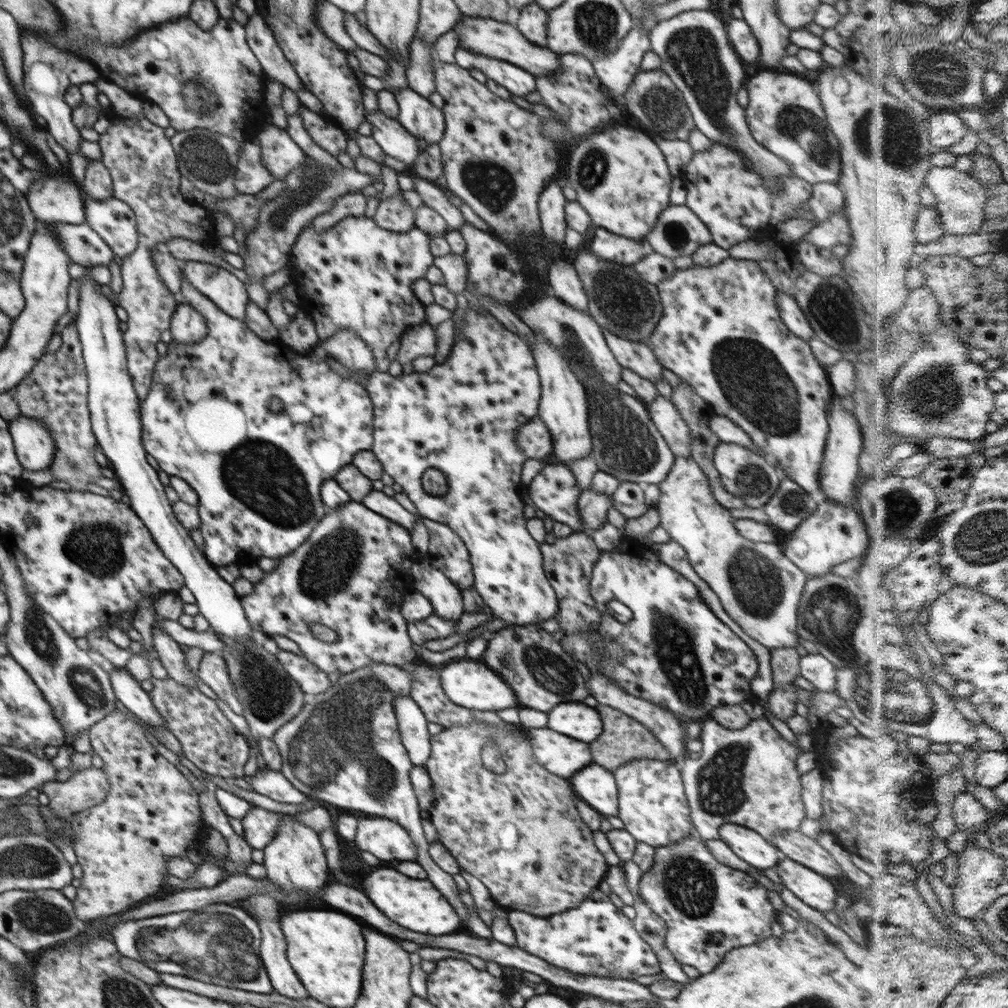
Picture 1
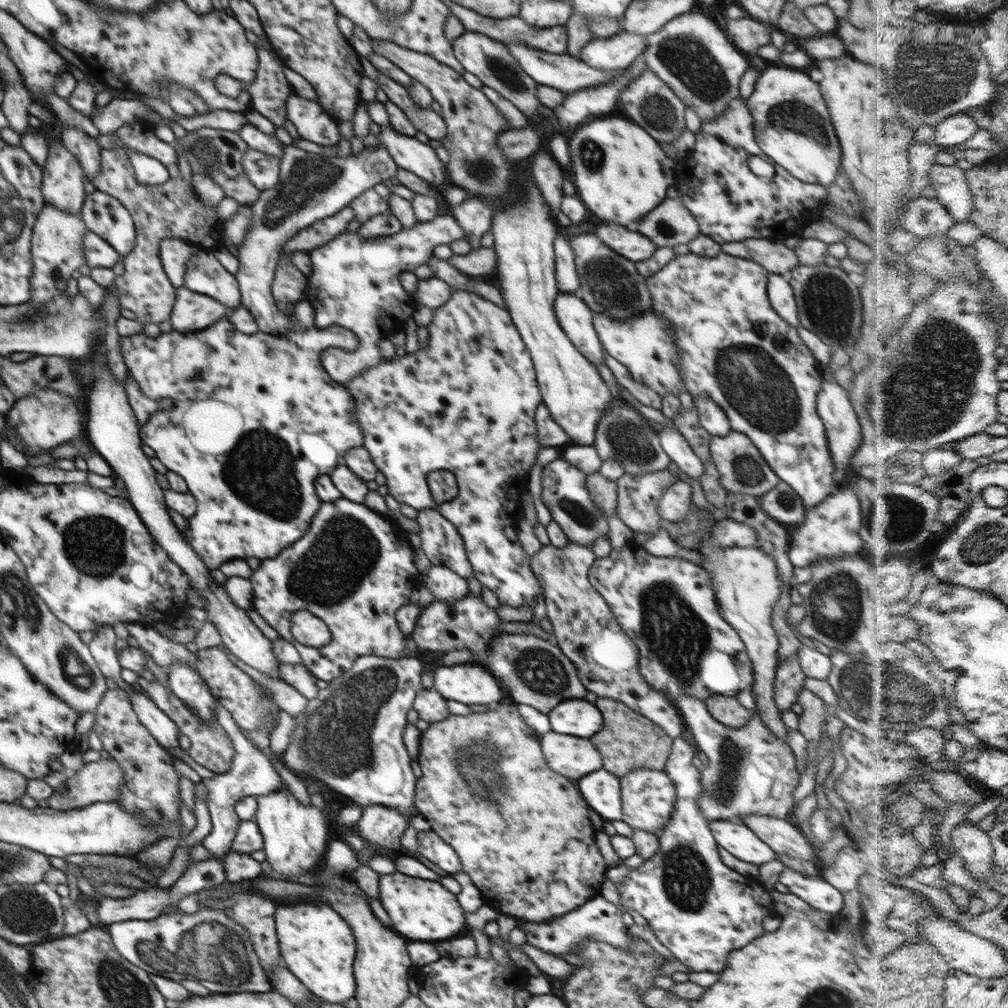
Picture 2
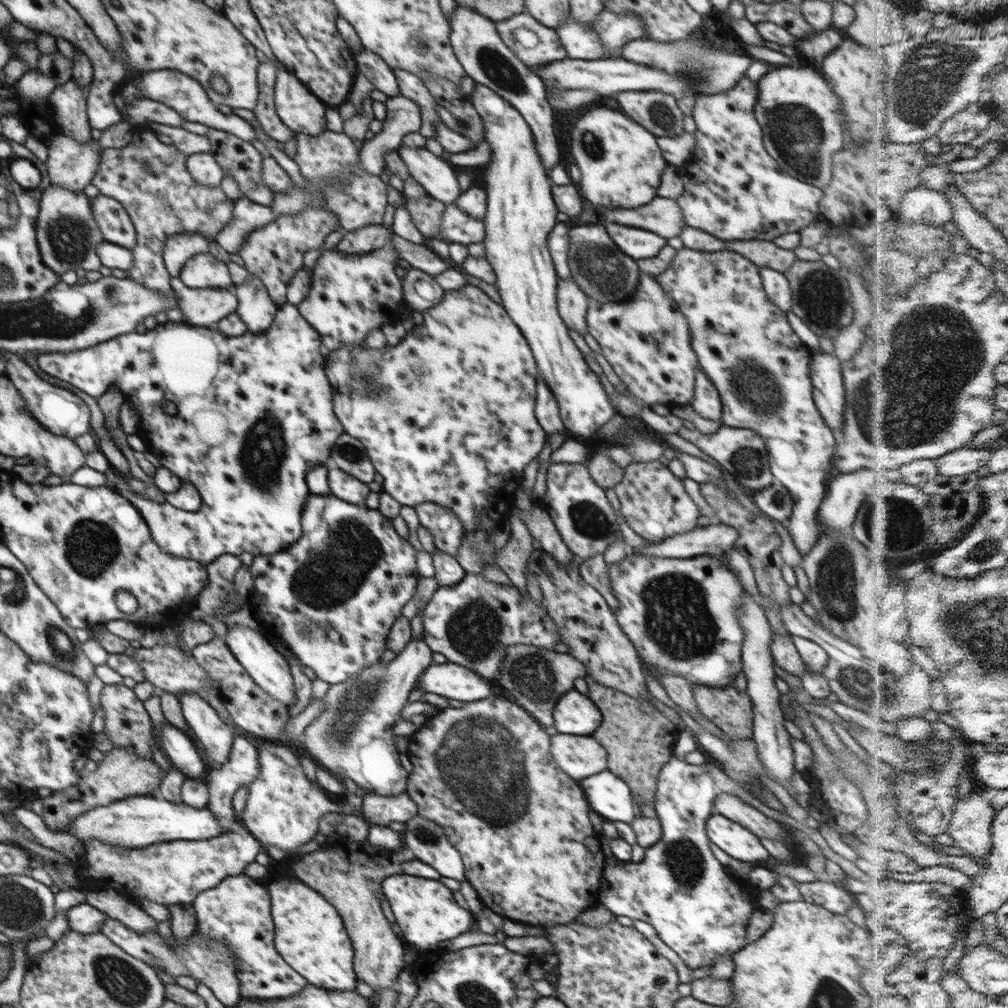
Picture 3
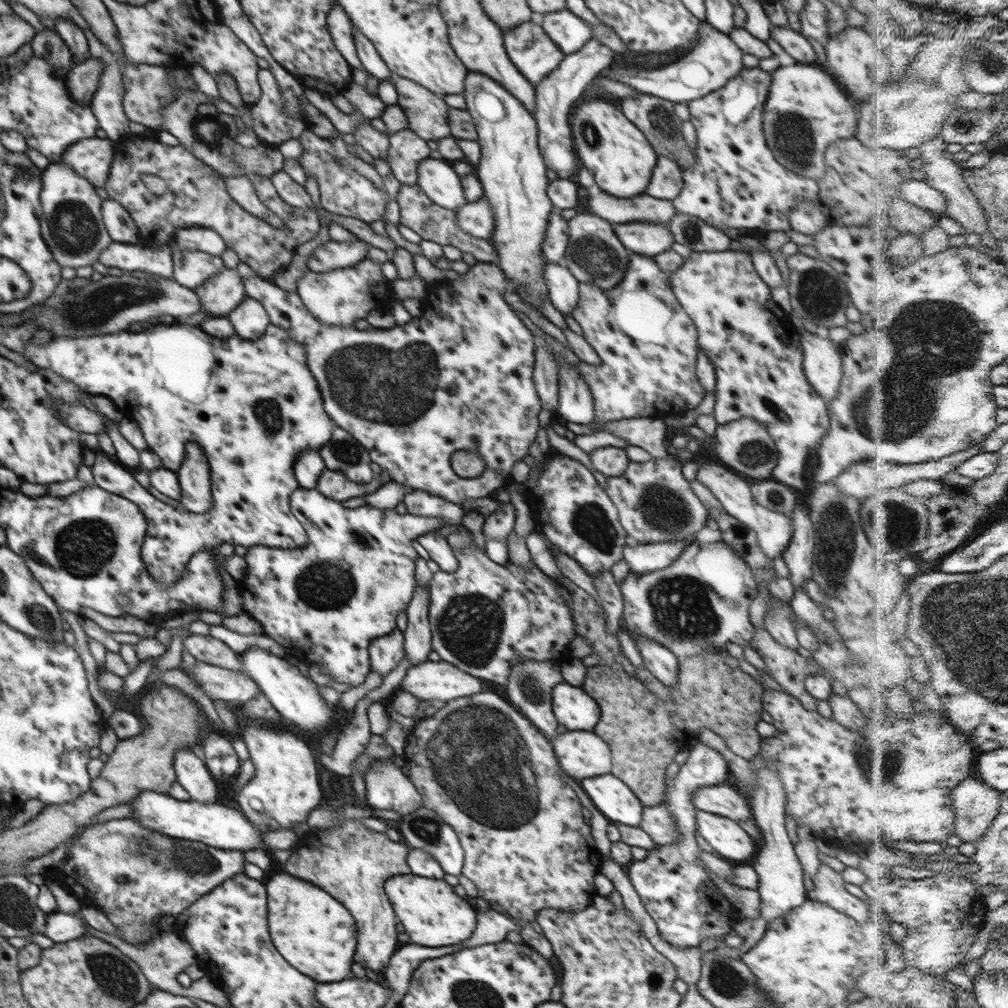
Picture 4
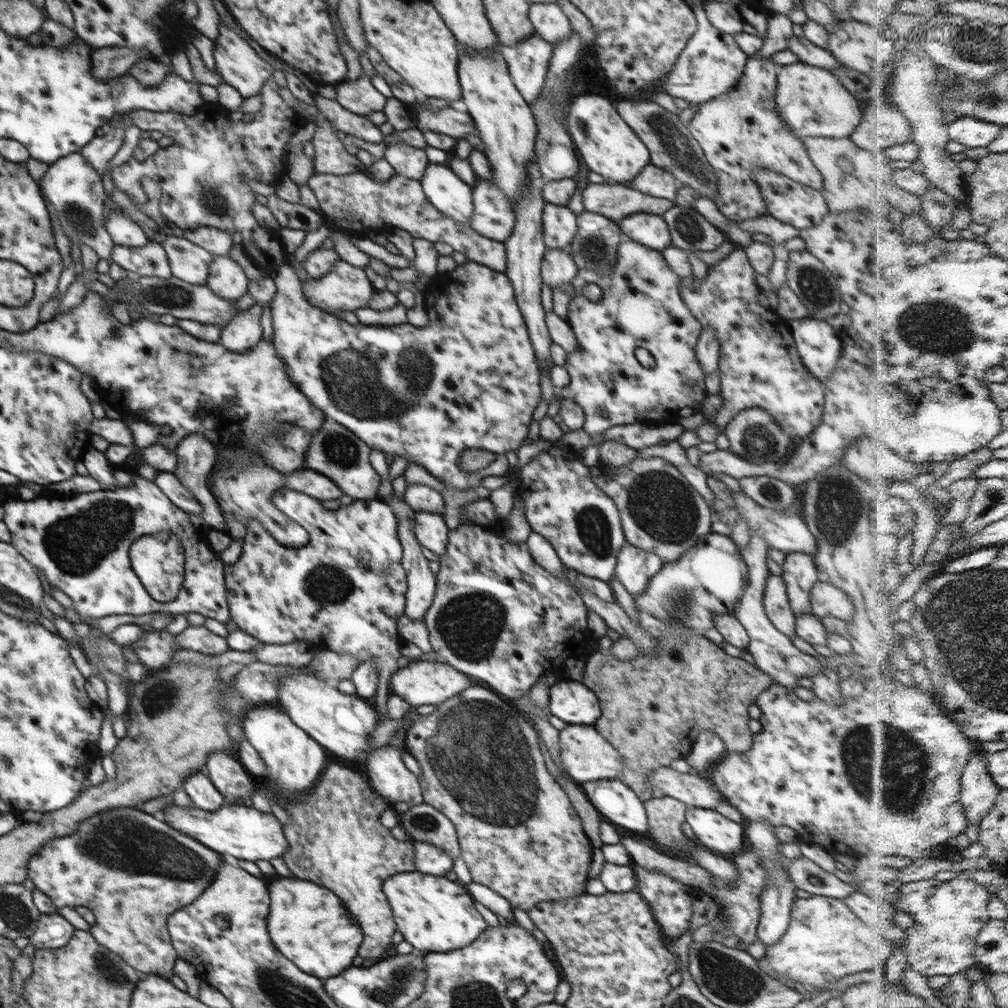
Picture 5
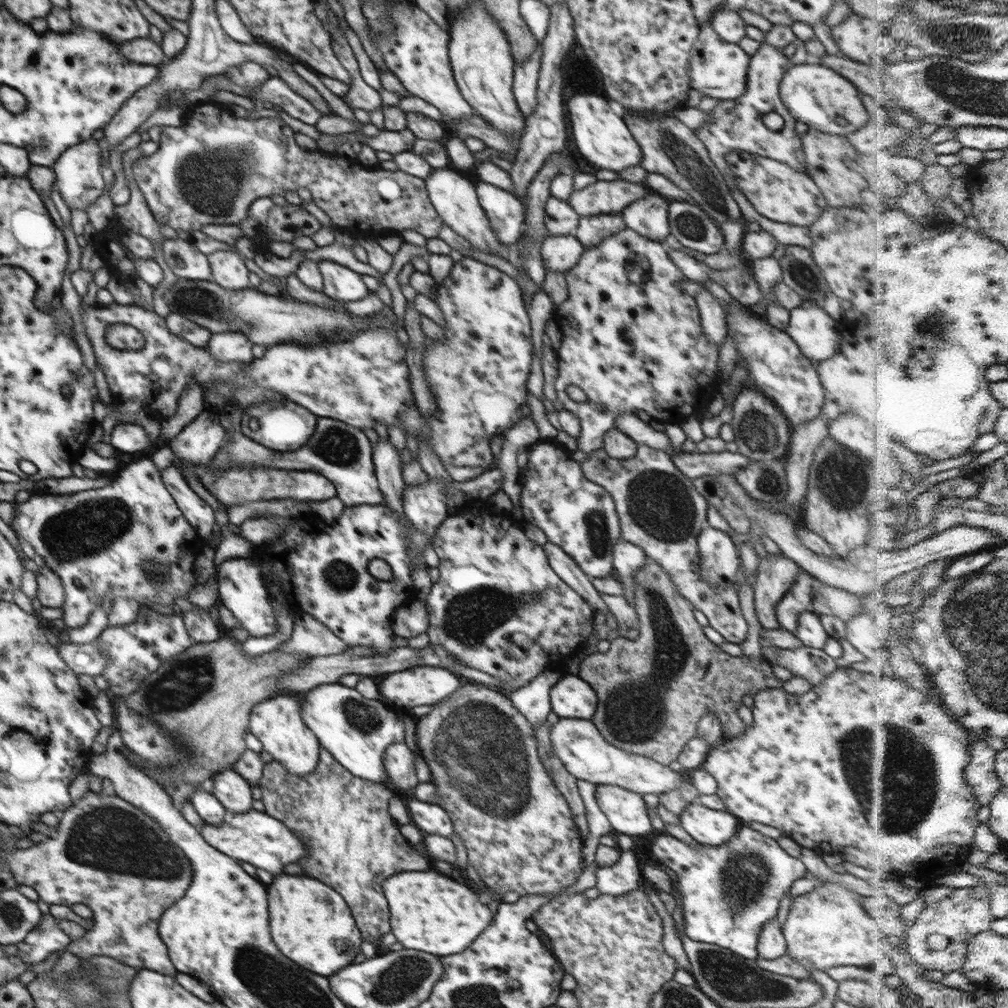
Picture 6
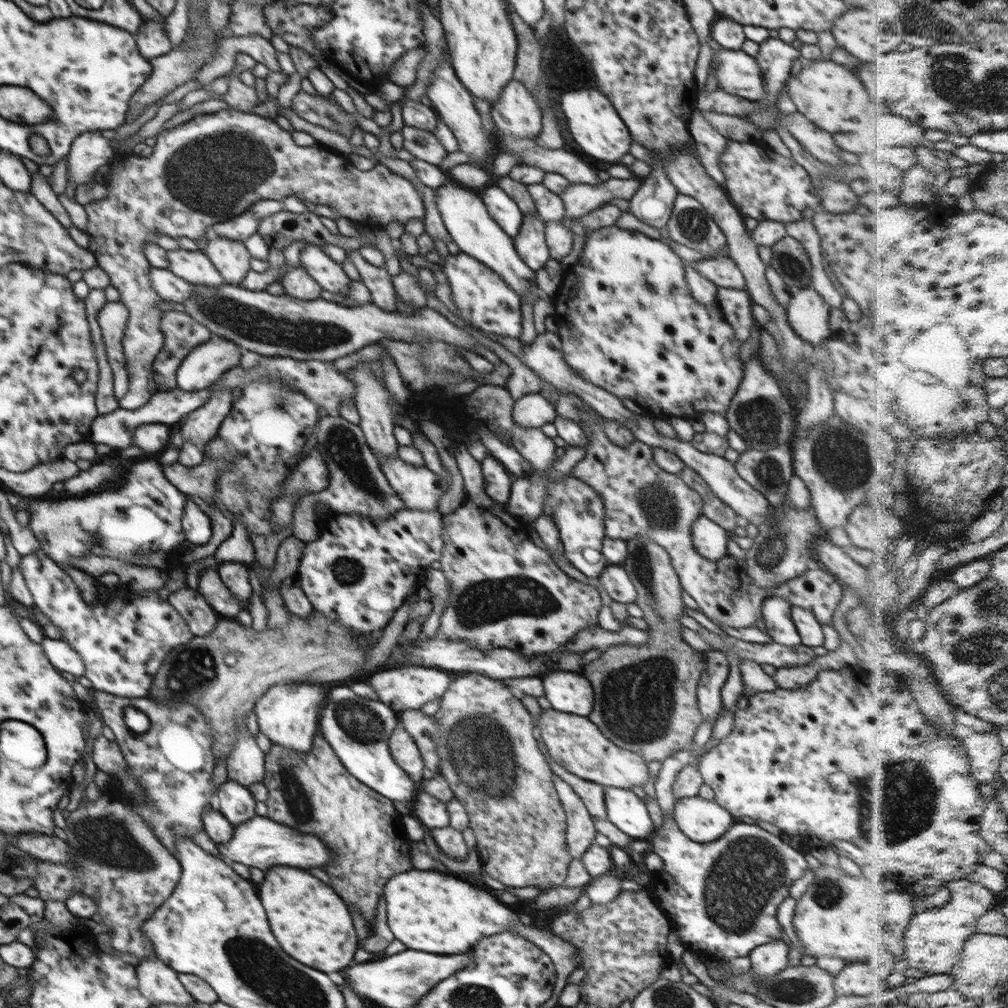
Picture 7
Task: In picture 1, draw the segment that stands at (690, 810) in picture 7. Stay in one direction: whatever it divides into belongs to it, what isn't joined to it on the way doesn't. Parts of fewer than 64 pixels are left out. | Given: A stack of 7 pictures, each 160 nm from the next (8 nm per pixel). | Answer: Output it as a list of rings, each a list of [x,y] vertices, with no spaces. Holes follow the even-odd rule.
[[[723,824],[720,826],[719,839],[726,842],[733,852],[755,869],[764,871],[772,868],[782,857],[772,842],[745,826]]]

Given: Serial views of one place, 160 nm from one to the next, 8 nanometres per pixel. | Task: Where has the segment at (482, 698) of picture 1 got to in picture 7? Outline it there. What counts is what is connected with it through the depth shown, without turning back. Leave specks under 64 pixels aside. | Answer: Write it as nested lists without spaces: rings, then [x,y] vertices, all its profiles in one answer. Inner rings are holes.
[[[406,666],[406,668],[390,668],[390,670],[377,670],[370,677],[370,686],[377,692],[379,701],[400,714],[405,710],[418,710],[426,702],[441,698],[453,681],[453,674],[446,674],[434,668],[424,666]]]

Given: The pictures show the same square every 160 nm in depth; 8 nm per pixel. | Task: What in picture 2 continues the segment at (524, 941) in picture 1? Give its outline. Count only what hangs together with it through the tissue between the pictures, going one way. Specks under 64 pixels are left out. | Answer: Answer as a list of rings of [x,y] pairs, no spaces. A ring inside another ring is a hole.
[[[600,894],[587,900],[583,905],[572,910],[571,913],[566,913],[563,917],[552,917],[550,921],[532,922],[515,919],[517,926],[525,932],[528,944],[559,957],[562,954],[575,952],[579,948],[579,942],[585,938],[606,942],[620,950],[629,950],[631,948],[631,936],[622,921],[623,911],[621,907],[604,899]]]

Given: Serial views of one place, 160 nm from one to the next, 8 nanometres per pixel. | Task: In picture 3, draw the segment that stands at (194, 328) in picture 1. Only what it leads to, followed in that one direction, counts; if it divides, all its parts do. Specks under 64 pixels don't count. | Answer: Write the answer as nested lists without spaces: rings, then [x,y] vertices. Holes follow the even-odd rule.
[[[171,276],[170,285],[179,298],[177,308],[184,316],[182,323],[188,326],[214,327],[237,309],[234,284],[227,289],[188,288],[179,276]]]

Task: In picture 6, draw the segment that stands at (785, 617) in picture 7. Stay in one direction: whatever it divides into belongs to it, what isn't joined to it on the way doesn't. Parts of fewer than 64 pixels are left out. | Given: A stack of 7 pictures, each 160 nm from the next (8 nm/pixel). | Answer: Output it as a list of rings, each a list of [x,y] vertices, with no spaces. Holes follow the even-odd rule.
[[[800,569],[796,582],[792,584],[788,593],[778,603],[777,619],[779,628],[793,632],[797,629],[797,620],[804,611],[813,610],[812,584],[816,583],[810,573]]]

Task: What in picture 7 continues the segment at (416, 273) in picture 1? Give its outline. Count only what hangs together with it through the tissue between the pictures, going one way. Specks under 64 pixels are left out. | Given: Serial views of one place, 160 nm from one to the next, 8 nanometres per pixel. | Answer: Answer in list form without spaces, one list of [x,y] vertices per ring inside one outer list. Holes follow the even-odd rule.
[[[498,186],[483,188],[479,192],[487,211],[508,236],[515,237],[520,230],[525,215],[520,207]],[[309,243],[299,258],[301,266],[323,288],[325,295],[349,292],[352,280],[344,273],[341,263],[332,260],[321,247]]]

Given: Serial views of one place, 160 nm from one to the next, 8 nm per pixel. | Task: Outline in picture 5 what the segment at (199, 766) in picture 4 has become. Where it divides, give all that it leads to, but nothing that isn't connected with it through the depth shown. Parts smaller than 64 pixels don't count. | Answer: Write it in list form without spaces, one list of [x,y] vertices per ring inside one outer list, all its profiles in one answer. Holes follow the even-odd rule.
[[[196,771],[185,778],[183,789],[194,807],[212,812],[227,804],[221,792],[212,784],[205,771]]]

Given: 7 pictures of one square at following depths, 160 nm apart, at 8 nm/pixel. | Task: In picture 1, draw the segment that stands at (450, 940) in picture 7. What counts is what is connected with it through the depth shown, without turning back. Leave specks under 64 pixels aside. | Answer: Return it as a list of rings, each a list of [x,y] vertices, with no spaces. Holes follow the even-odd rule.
[[[382,867],[374,869],[364,880],[362,886],[368,894],[368,898],[376,904],[380,912],[384,912],[392,922],[417,932],[420,934],[430,934],[430,936],[442,936],[442,934],[452,934],[460,928],[460,918],[456,916],[454,908],[448,904],[448,900],[432,886],[432,882],[424,879],[408,878],[396,869]]]

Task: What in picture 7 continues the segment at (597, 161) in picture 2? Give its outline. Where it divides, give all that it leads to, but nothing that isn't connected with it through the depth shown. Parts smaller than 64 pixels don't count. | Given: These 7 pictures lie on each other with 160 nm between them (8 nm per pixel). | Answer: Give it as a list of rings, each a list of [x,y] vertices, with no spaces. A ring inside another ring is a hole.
[[[576,90],[566,92],[560,100],[560,108],[566,117],[568,130],[573,136],[575,146],[582,152],[598,160],[618,163],[631,149],[632,134],[612,107],[610,100],[599,90]]]

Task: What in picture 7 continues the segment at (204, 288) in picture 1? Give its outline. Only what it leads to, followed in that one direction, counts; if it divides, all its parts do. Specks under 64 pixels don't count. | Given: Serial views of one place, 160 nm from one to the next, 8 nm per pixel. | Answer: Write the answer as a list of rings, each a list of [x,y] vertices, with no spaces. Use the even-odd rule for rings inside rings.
[[[178,248],[167,250],[168,270],[192,285],[222,286],[226,284],[218,269],[202,250]]]

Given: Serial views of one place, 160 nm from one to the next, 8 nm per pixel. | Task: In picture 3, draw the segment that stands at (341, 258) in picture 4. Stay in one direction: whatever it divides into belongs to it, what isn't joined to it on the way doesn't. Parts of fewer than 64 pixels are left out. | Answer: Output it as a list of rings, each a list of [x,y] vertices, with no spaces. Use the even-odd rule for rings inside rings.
[[[368,225],[348,231],[334,249],[348,254],[367,253],[388,244],[393,233],[392,226]]]

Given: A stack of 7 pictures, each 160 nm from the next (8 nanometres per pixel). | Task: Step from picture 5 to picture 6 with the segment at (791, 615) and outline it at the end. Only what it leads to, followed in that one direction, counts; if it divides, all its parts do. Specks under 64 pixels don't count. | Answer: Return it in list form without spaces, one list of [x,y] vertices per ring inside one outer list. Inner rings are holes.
[[[769,557],[766,562],[760,560],[762,575],[758,570],[754,580],[754,607],[759,624],[764,629],[778,629],[780,623],[777,619],[778,603],[788,593],[800,568],[794,562],[784,558]]]

